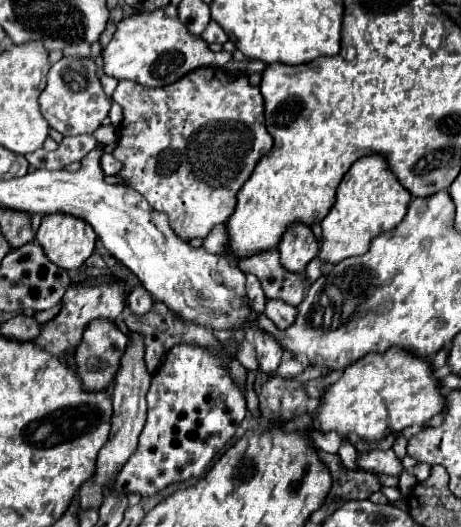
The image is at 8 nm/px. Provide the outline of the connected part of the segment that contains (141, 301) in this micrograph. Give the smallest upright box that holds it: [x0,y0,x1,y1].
[128,285,154,317]

